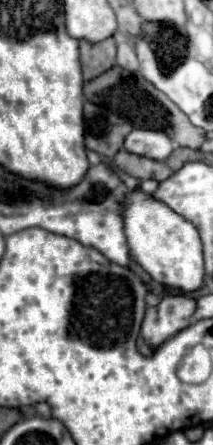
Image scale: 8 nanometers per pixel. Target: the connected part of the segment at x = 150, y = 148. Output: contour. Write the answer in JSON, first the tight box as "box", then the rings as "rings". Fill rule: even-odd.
{"box":[124,128,181,160],"rings":[[[142,128],[132,130],[124,142],[124,150],[152,160],[166,160],[178,148],[181,148],[180,144],[168,138],[164,132],[142,130]]]}

